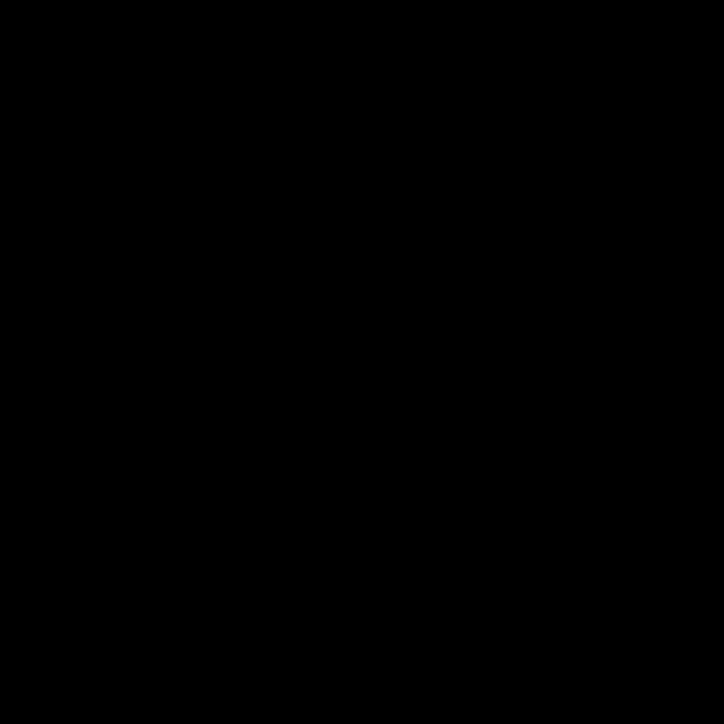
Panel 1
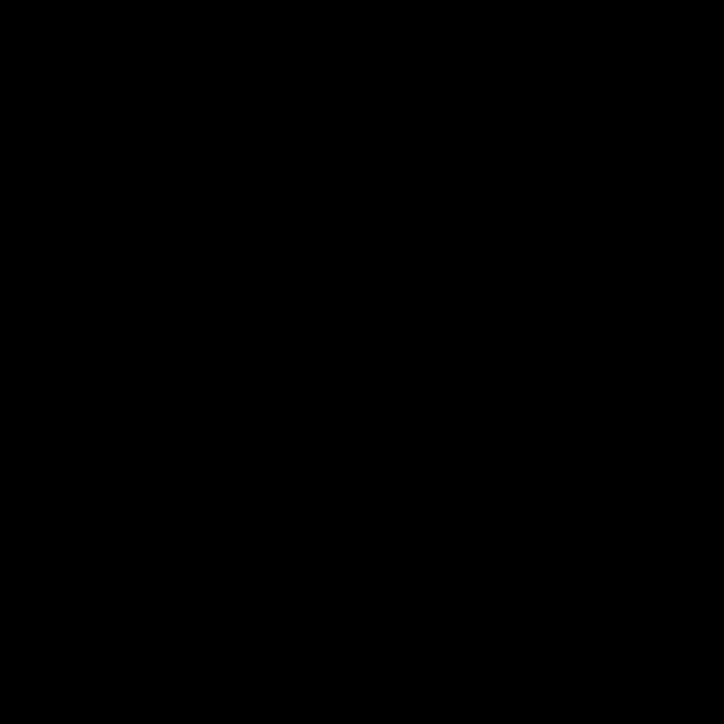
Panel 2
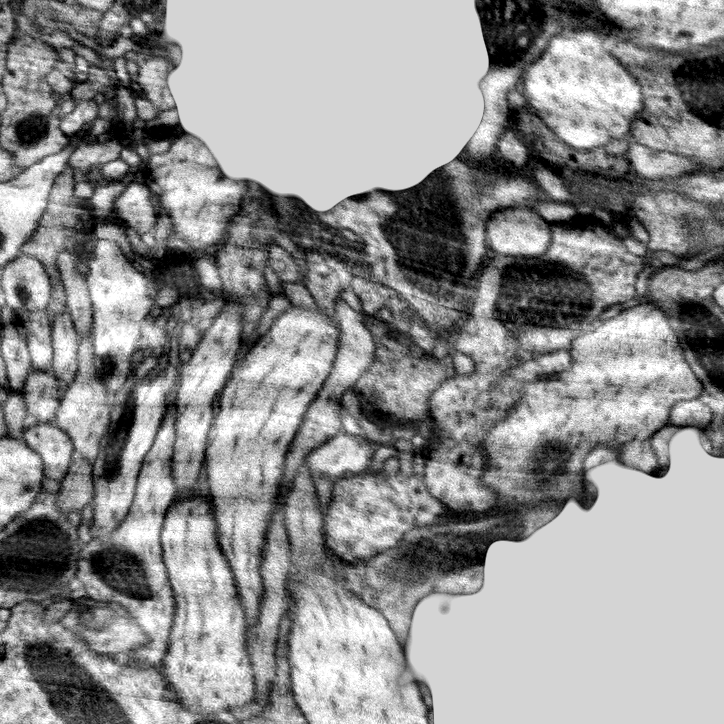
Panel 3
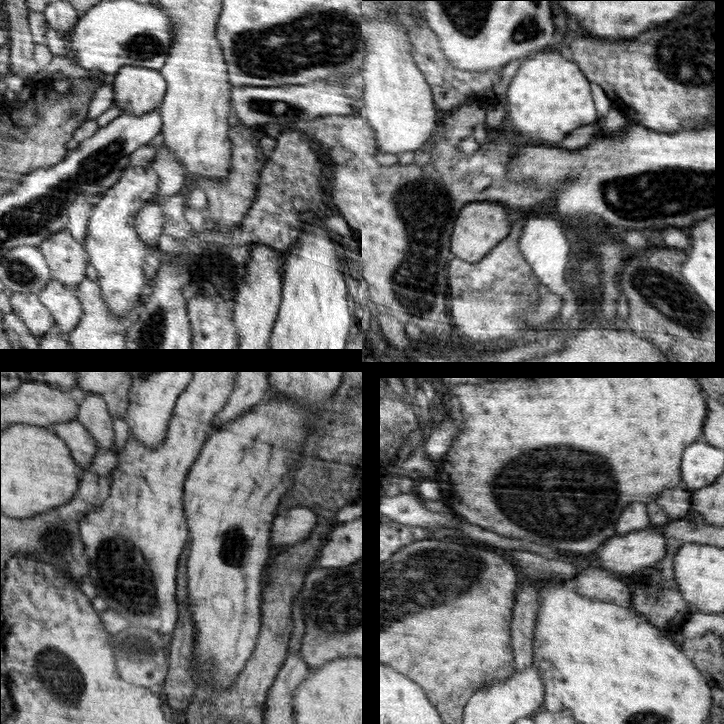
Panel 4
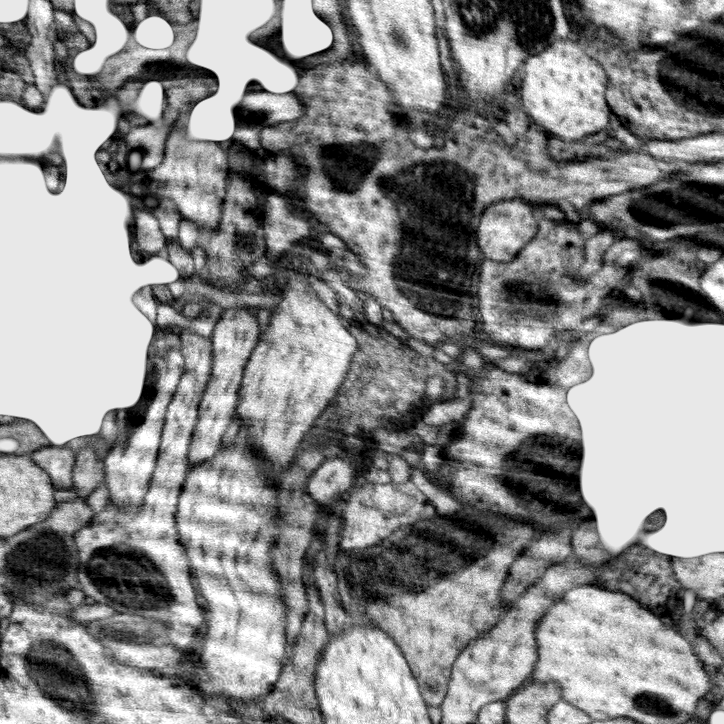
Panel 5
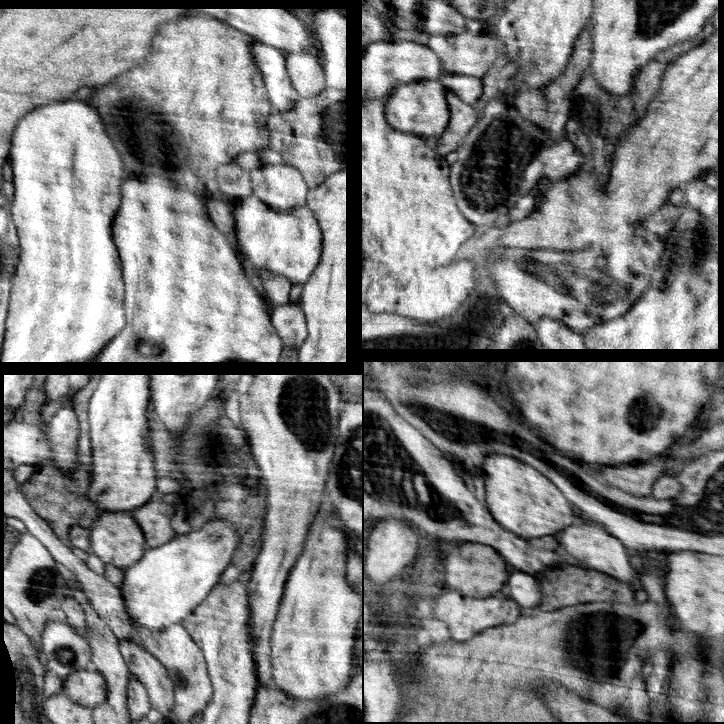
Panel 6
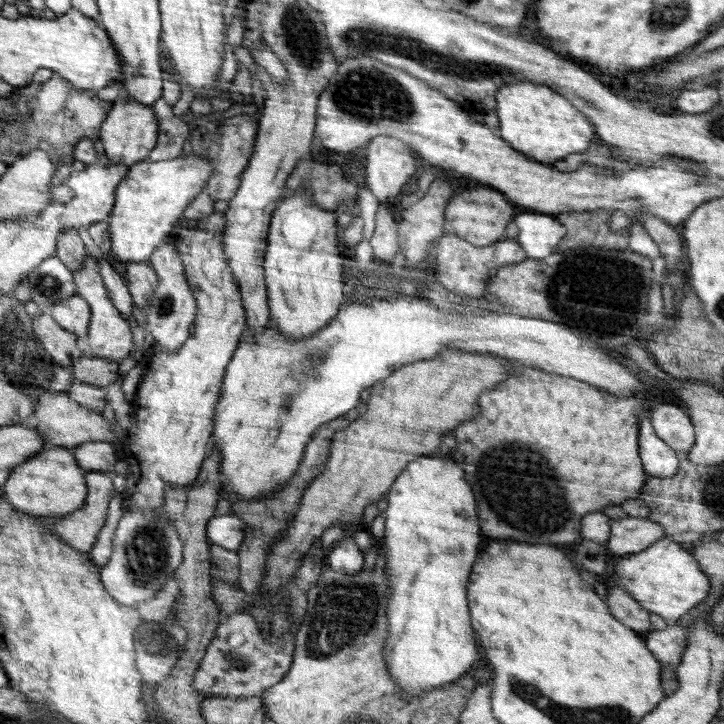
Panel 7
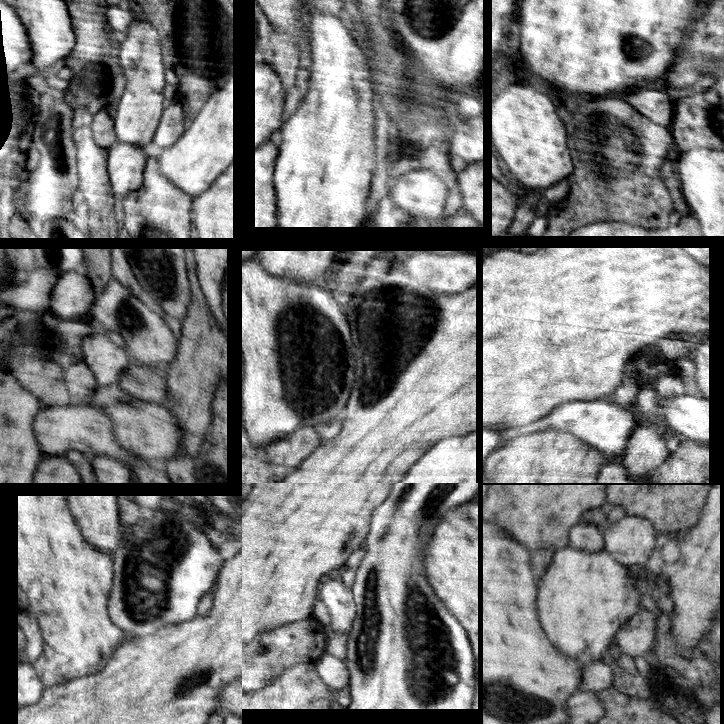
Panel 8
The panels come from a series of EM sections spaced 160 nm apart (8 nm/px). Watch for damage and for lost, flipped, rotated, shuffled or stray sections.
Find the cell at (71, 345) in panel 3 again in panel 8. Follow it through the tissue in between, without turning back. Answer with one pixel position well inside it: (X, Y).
(73, 295)

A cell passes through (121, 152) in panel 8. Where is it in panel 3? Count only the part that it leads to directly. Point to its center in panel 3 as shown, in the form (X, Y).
(161, 85)

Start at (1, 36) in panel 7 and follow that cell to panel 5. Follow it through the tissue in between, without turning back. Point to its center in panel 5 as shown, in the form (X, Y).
(260, 35)

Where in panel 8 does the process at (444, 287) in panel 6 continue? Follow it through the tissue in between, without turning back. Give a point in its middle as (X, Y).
(68, 586)

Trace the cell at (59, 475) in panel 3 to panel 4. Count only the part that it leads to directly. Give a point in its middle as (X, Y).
(81, 443)

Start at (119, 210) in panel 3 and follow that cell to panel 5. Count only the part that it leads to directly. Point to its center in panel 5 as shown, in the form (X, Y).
(148, 234)

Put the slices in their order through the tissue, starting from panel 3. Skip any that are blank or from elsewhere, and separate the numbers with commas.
3, 5, 4, 7, 6, 8

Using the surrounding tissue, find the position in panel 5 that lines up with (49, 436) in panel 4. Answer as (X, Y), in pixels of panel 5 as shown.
(40, 468)

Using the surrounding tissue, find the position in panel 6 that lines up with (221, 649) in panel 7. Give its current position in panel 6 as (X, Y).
(567, 267)

